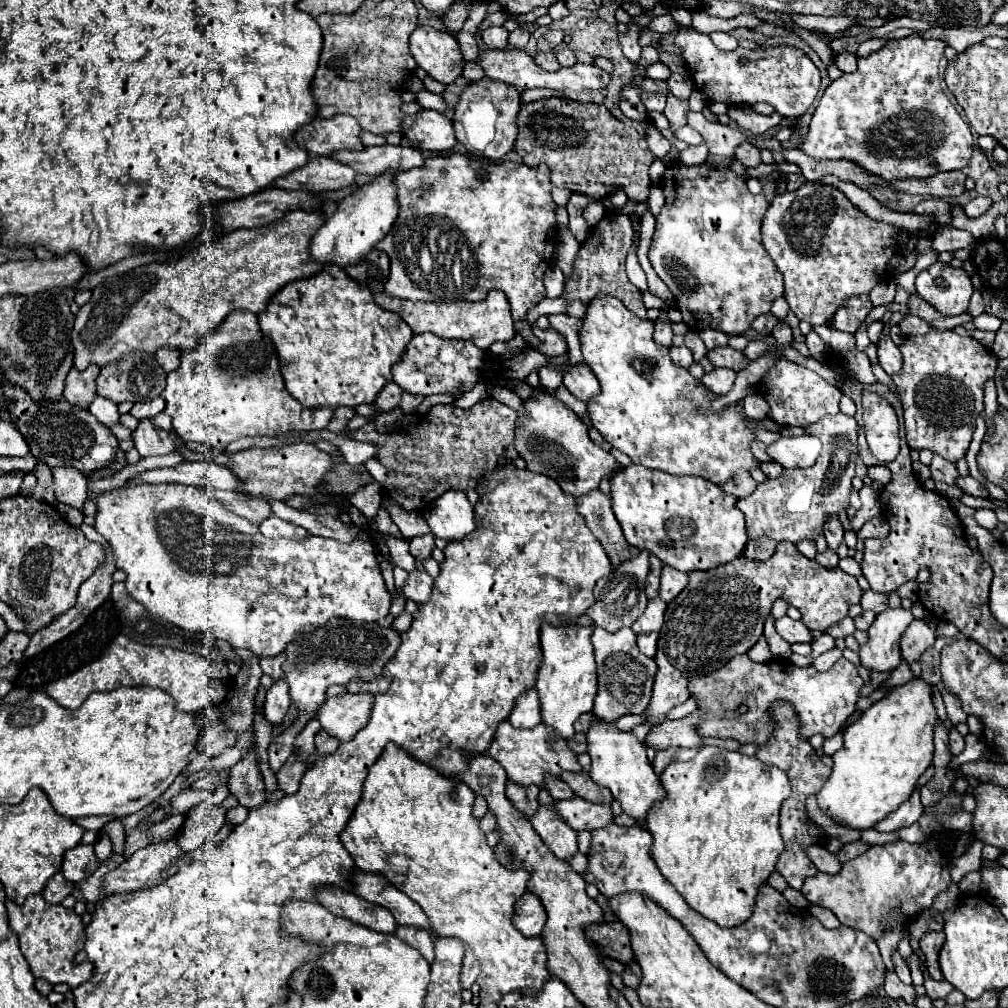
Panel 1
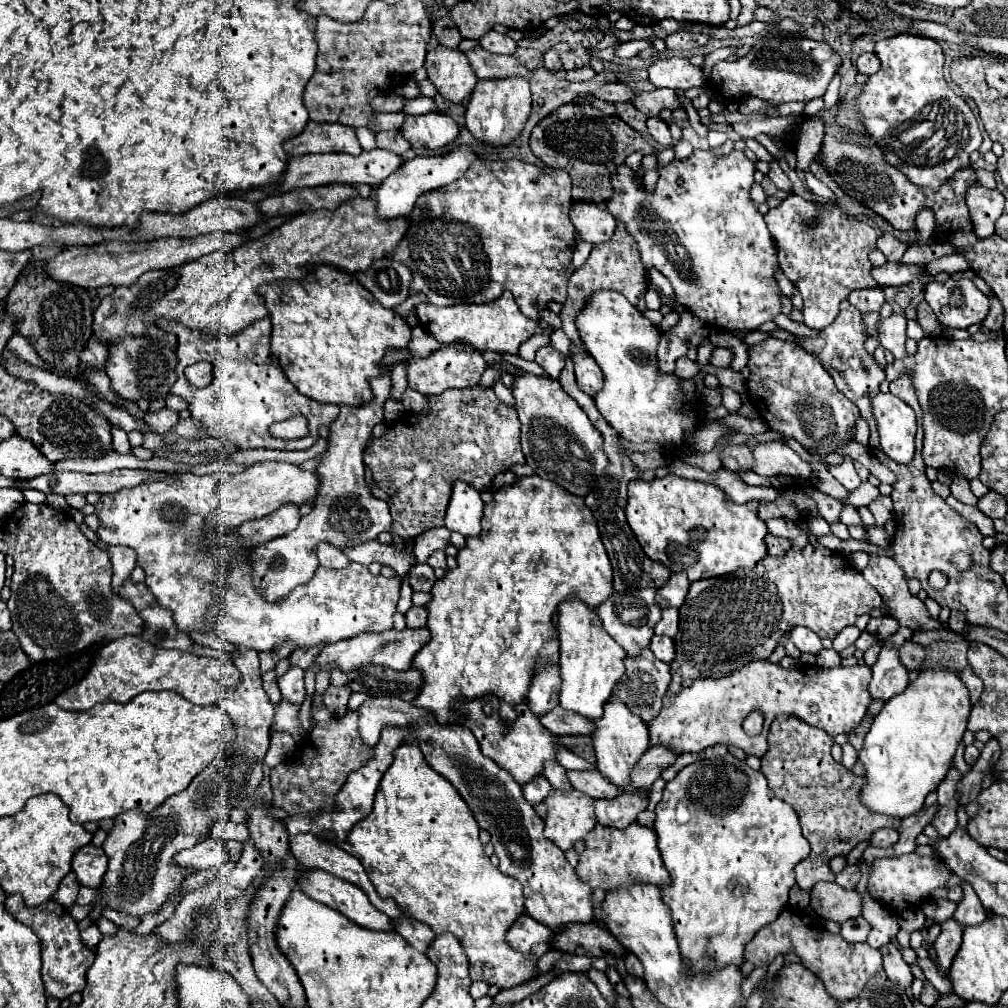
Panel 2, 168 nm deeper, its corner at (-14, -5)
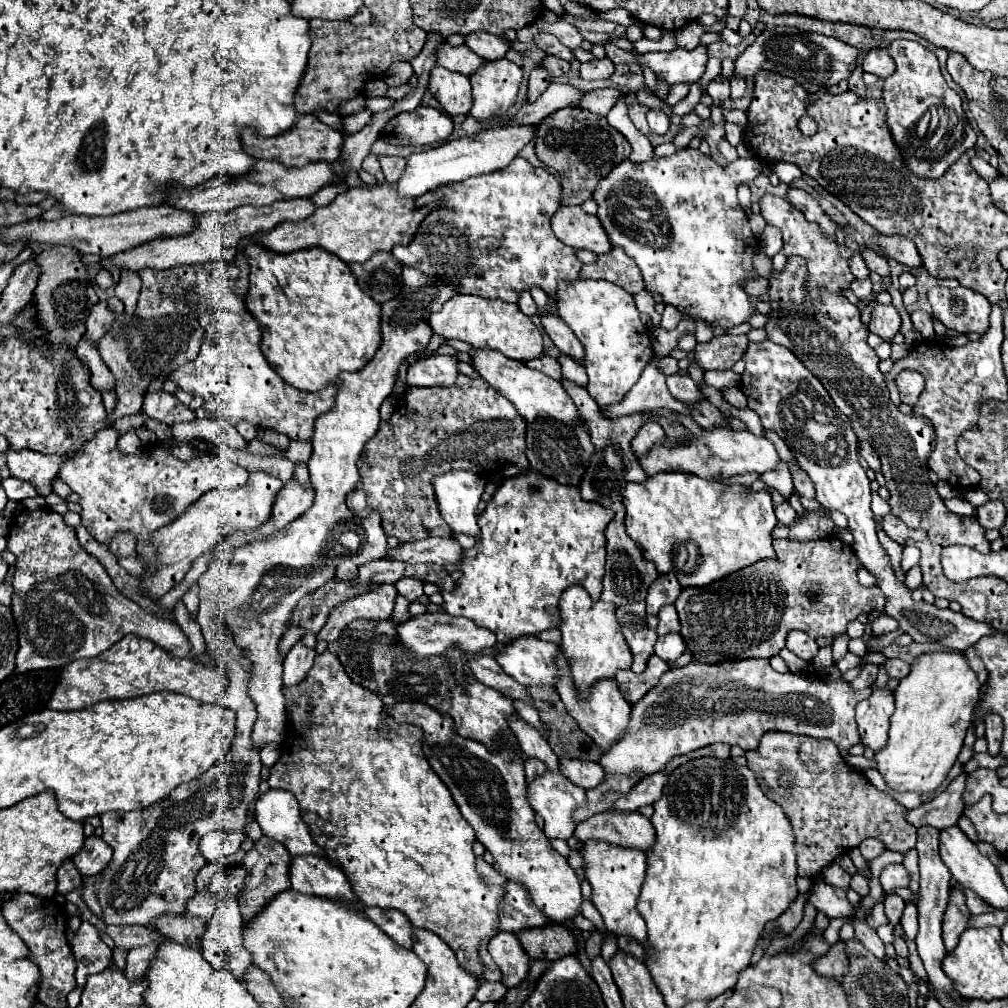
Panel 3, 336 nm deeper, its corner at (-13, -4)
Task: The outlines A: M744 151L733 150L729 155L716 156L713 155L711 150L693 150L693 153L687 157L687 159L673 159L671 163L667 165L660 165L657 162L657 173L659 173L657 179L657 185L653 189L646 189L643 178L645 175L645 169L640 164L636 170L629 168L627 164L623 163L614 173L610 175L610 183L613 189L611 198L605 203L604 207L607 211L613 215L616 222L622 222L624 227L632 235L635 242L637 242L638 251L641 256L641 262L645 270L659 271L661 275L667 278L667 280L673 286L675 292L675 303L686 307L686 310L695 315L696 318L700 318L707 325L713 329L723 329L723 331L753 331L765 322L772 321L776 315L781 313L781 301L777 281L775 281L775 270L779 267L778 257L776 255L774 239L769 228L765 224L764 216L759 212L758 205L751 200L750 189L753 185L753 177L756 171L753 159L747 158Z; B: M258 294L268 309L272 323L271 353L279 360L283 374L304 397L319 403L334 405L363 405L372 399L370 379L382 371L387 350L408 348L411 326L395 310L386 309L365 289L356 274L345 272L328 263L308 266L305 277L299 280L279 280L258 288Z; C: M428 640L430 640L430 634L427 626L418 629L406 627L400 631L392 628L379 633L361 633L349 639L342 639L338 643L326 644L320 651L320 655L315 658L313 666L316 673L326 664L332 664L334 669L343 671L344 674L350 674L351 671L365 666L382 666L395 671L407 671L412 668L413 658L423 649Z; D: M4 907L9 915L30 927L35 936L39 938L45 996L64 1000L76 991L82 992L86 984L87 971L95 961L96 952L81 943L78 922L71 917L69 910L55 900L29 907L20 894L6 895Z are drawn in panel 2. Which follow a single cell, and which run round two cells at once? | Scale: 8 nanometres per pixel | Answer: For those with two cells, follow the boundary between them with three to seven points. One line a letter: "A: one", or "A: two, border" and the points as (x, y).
A: one
B: one
C: one
D: one

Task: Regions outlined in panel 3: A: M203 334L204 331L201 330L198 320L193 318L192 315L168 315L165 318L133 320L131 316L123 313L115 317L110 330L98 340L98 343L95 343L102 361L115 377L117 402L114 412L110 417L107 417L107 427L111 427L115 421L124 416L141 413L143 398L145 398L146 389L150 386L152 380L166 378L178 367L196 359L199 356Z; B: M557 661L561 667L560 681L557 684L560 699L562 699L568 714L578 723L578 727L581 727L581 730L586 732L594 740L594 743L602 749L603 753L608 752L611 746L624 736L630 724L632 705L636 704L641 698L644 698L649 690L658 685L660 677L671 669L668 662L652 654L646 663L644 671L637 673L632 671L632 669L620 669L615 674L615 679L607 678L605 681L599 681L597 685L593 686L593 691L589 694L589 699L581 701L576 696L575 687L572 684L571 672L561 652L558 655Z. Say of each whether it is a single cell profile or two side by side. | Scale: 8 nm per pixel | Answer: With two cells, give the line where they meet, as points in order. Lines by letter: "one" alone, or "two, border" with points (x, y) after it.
A: one
B: two, border (615, 679), (614, 681), (621, 695), (631, 705)

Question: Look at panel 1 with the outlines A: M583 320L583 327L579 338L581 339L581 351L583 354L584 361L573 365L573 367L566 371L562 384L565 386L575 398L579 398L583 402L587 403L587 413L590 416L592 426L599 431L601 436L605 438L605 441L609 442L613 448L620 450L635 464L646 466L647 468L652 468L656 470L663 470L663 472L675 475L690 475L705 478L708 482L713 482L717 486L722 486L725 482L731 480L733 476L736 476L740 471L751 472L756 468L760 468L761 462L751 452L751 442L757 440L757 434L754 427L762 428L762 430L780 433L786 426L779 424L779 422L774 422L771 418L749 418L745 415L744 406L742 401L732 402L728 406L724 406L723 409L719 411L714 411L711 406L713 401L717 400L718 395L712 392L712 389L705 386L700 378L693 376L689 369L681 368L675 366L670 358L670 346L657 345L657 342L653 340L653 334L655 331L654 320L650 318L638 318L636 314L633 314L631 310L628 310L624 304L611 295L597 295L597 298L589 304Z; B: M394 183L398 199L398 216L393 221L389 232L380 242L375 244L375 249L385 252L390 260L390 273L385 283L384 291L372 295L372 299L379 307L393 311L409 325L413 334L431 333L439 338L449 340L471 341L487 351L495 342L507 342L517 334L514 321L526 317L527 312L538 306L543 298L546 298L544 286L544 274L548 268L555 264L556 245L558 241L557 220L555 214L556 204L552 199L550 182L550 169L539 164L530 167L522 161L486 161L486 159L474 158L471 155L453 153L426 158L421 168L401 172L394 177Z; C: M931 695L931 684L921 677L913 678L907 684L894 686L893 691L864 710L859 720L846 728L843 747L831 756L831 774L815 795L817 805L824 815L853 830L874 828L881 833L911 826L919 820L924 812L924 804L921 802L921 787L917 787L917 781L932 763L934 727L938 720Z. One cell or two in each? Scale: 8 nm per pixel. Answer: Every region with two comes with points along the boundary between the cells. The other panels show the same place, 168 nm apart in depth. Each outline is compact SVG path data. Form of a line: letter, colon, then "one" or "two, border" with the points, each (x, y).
A: two, border (583, 361), (595, 376), (600, 387), (599, 392), (587, 403)
B: two, border (383, 291), (411, 300), (477, 301), (493, 289), (499, 289), (506, 296), (514, 320)
C: two, border (916, 787), (905, 801), (885, 815), (874, 827)

